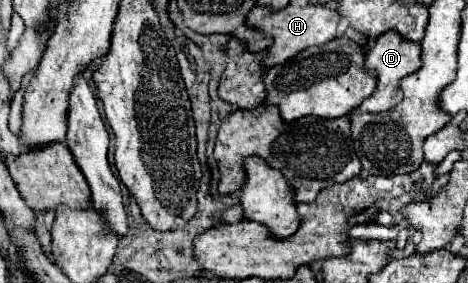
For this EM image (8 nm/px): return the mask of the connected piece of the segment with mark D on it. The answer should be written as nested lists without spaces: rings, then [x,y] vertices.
[[[386,32],[384,36],[378,36],[376,44],[370,48],[368,58],[366,58],[366,68],[378,76],[378,86],[376,86],[376,92],[370,98],[366,98],[354,112],[378,114],[378,112],[386,112],[394,108],[396,102],[400,102],[400,80],[420,68],[422,64],[420,54],[422,54],[420,44],[412,40],[404,40],[398,32]]]

